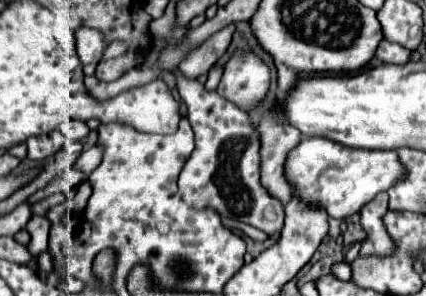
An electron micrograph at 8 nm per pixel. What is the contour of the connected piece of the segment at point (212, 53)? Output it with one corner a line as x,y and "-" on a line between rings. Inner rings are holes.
227,25
219,33
215,33
213,37
199,43
195,49
191,49
185,55
185,59
179,63
181,73
191,79
197,79
199,75
207,73
209,67
227,51
233,31
235,31
235,25

